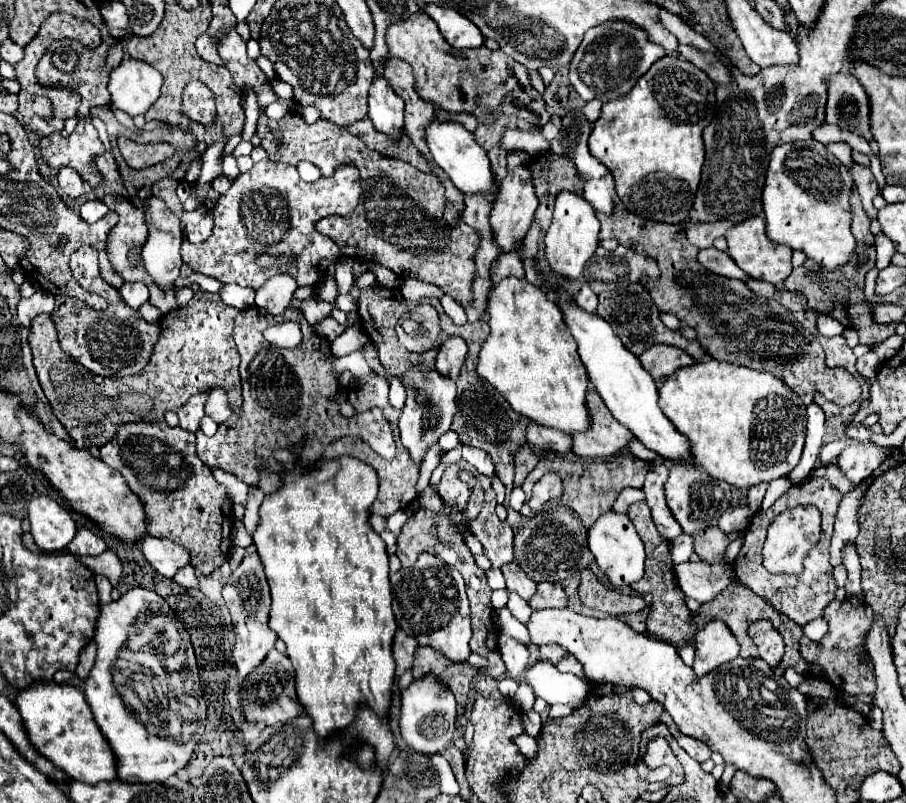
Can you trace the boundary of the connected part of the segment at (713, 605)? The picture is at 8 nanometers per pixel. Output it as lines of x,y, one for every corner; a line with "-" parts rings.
732,581
714,601
704,603
704,605
702,605
702,613
696,613
696,615
694,615
694,623
696,623
698,629
700,629
700,627
704,625
704,621
710,621
712,617
714,617
714,619
722,619
722,621
730,627
730,631
734,633
734,637
736,637
738,643
740,643
740,655
742,655
742,657
758,657
758,649
756,649
754,641
748,637
748,627
750,627
750,623
754,623
754,621
758,621
758,619
768,619
768,621
772,621
772,623
776,625
776,629
780,629
780,633
782,633
784,639
788,641
788,659
784,659
774,671
784,673
786,667
792,667
792,669
796,669
800,675
804,675
804,673
806,673
806,677
810,675
810,667
808,667
808,663
800,657
800,651
798,651
798,647
800,647
800,637
804,637
804,627
798,625
796,621
792,621
790,617
784,617
784,613
772,609
768,603
760,601
760,597
756,597
756,593
752,593
748,587
740,585
738,581

